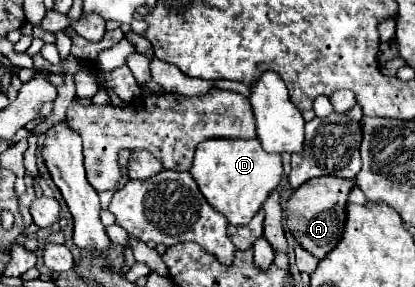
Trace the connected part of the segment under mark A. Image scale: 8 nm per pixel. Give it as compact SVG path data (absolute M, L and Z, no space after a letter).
M316 177L298 187L288 199L286 207L286 225L294 239L310 251L316 259L324 259L340 241L346 221L346 203L348 193L354 187L354 181L340 177Z

